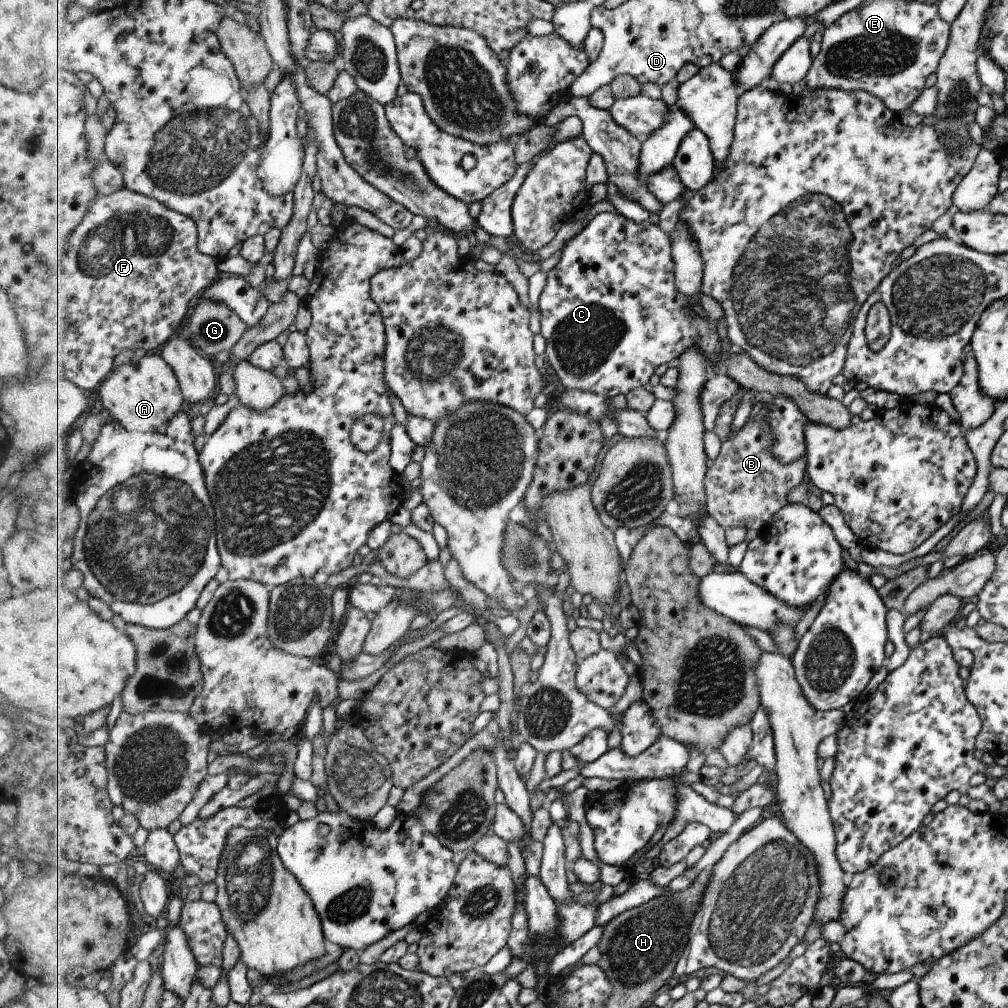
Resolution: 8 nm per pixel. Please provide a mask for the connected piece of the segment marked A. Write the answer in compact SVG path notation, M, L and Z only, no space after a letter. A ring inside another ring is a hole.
M147 354L137 361L130 361L125 366L117 366L114 372L103 380L102 387L98 390L102 404L109 415L129 432L159 432L159 428L166 427L181 412L180 408L186 402L174 369L159 354Z

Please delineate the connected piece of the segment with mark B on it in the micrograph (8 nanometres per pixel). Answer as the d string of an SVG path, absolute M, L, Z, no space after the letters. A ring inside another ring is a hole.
M761 413L746 420L744 427L723 442L721 453L706 475L708 513L727 529L740 527L759 532L771 518L789 504L793 488L808 480L809 462L806 456L791 464L783 464L771 454L775 436Z

